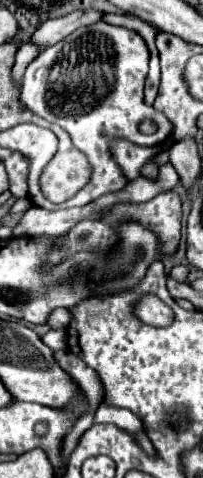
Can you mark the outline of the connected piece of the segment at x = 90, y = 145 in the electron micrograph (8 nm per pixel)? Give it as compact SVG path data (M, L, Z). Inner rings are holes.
M97 22L93 26L85 26L85 28L79 28L79 30L71 32L61 42L57 42L53 46L47 46L27 66L25 76L23 76L21 102L29 110L39 114L41 118L45 118L49 122L55 122L63 130L67 130L71 134L75 146L87 154L87 158L91 162L91 168L93 168L91 182L75 198L71 198L63 204L49 202L43 196L41 188L39 188L39 178L29 178L29 198L33 200L35 206L41 206L45 210L63 210L63 208L71 208L71 206L85 206L85 204L97 200L103 194L123 190L127 186L127 178L121 174L121 168L117 166L117 162L109 154L109 142L113 138L123 138L123 140L129 140L129 142L139 144L139 146L155 146L159 142L165 142L167 136L172 135L173 125L165 115L154 107L143 104L143 84L145 84L145 78L147 78L147 68L149 68L149 50L147 50L145 40L133 30L127 30L127 28L121 28L121 26L111 26L111 24L105 24L105 22ZM145 118L151 118L155 122L155 126L157 126L155 134L141 134L139 132L139 124Z

